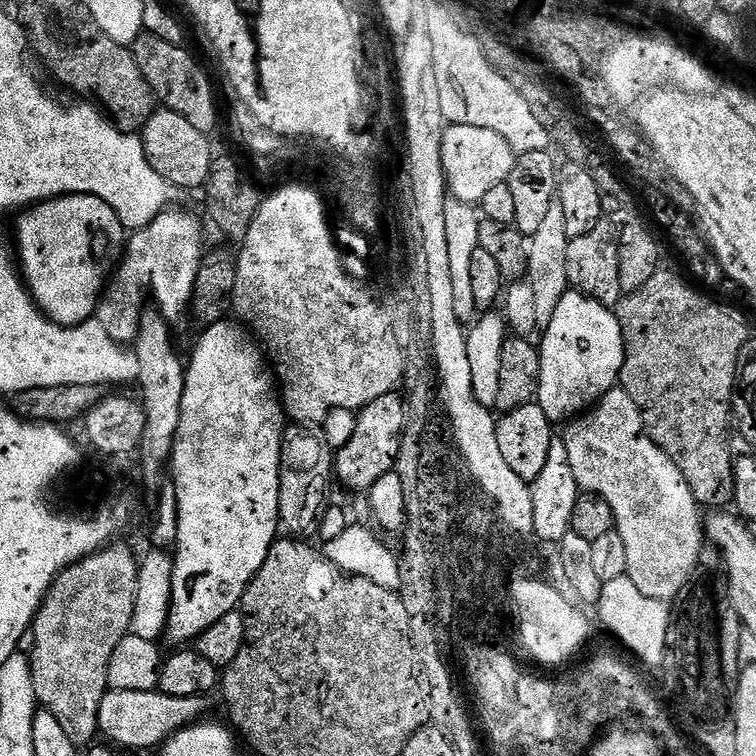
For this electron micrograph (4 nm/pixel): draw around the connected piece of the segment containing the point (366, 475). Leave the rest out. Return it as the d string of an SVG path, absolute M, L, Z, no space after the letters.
M387 392L382 398L359 409L350 440L334 452L334 476L348 488L363 493L372 488L378 478L389 475L399 454L400 431L403 428L403 395Z

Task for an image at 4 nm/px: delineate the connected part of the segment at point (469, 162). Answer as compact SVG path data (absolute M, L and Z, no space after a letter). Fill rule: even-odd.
M448 124L440 137L440 161L444 167L447 191L464 204L476 206L482 198L486 198L492 187L507 181L514 163L514 153L504 138L494 134L494 130Z

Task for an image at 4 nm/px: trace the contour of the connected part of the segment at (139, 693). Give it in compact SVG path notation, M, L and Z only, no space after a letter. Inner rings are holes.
M109 690L105 692L98 706L96 727L101 737L105 736L113 745L121 744L124 748L153 748L163 745L169 736L195 724L204 712L203 695L190 698L174 698L161 692L146 690Z

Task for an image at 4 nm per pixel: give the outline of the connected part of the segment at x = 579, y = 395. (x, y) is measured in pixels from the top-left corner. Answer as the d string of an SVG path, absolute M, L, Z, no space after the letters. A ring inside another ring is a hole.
M569 290L558 303L554 316L543 329L544 341L539 341L540 385L536 388L535 403L542 406L546 418L553 422L568 422L577 414L592 407L612 388L617 387L618 377L624 365L624 339L615 311L609 305L600 304L590 296Z

